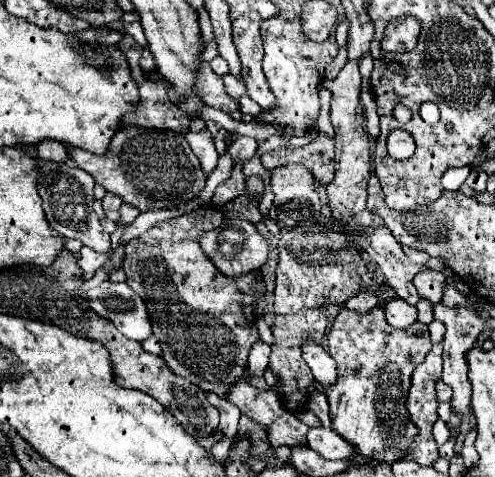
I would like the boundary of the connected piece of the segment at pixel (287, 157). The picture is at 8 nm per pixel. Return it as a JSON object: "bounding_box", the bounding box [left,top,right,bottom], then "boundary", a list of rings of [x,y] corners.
{"bounding_box":[261,135,335,185],"boundary":[[[319,135],[315,141],[303,147],[281,147],[283,151],[265,153],[261,157],[263,167],[267,171],[275,169],[277,165],[287,163],[305,163],[307,169],[319,179],[323,185],[329,185],[335,175],[335,161],[333,161],[333,141],[325,135]]]}

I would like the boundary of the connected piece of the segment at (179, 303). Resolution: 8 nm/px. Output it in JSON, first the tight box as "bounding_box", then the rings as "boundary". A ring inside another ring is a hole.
{"bounding_box":[123,207,265,397],"boundary":[[[199,207],[181,217],[157,223],[155,227],[151,227],[149,231],[131,239],[125,245],[123,271],[127,275],[127,285],[135,293],[139,293],[147,305],[153,335],[161,341],[161,357],[167,363],[167,367],[179,377],[197,385],[205,393],[227,397],[237,379],[245,377],[249,349],[259,339],[253,309],[257,297],[265,291],[265,283],[257,279],[257,271],[249,273],[247,277],[237,277],[237,281],[233,281],[223,273],[217,273],[217,269],[213,269],[213,263],[197,245],[197,237],[201,237],[201,233],[205,231],[217,229],[221,223],[223,213],[213,207]]]}

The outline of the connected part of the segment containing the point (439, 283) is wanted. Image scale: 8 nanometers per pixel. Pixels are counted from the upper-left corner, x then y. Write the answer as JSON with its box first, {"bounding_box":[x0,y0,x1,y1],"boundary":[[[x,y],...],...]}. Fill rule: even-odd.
{"bounding_box":[413,271,447,305],"boundary":[[[443,271],[419,273],[419,275],[415,275],[413,283],[415,283],[415,287],[423,299],[429,299],[433,305],[437,305],[443,299],[447,277],[443,275]]]}

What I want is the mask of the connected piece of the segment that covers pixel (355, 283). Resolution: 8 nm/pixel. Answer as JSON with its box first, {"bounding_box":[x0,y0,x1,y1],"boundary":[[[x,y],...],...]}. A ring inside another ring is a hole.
{"bounding_box":[273,225,397,313],"boundary":[[[311,225],[309,229],[281,231],[279,239],[279,265],[275,281],[277,285],[273,293],[275,313],[297,313],[301,309],[317,309],[329,305],[341,307],[361,291],[377,295],[377,307],[397,297],[395,289],[385,283],[381,269],[375,269],[373,273],[363,255],[339,231],[325,229],[323,225]]]}

